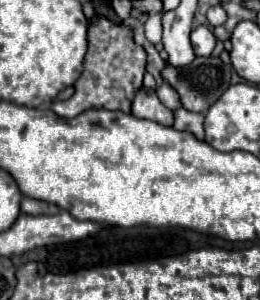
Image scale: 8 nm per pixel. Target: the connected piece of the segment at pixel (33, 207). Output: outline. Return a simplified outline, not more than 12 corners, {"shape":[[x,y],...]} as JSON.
{"shape":[[22,198],[24,214],[56,214],[54,204]]}

